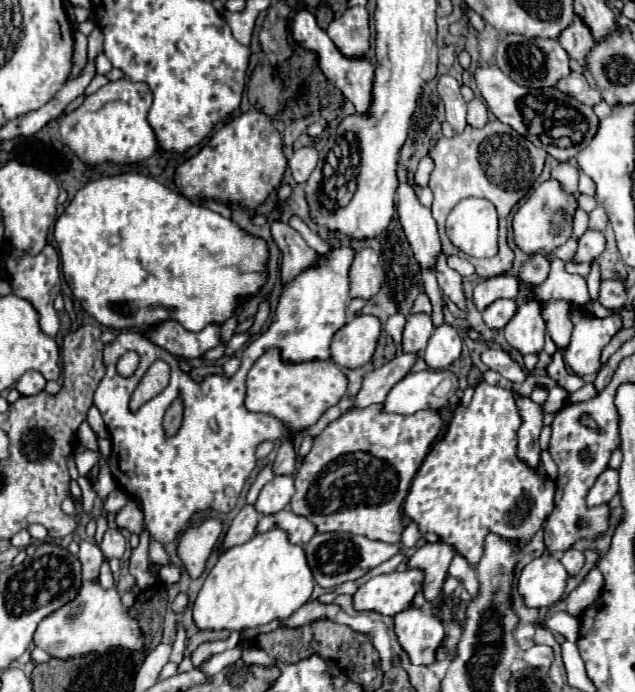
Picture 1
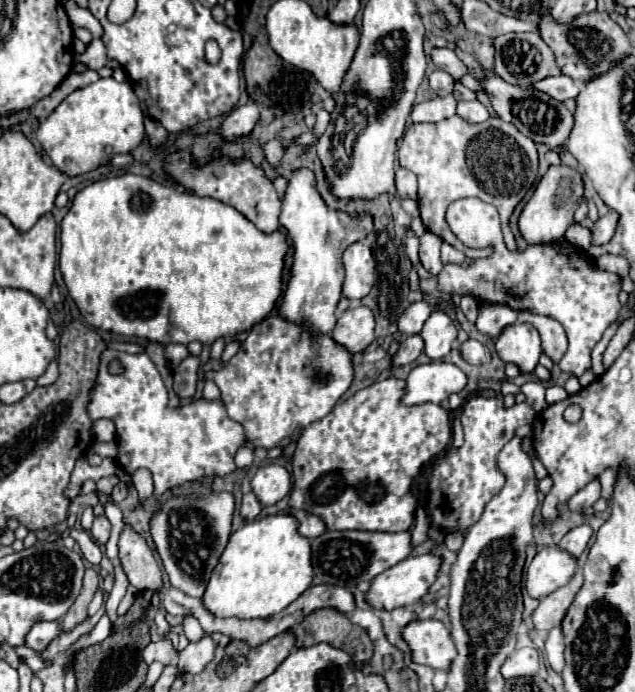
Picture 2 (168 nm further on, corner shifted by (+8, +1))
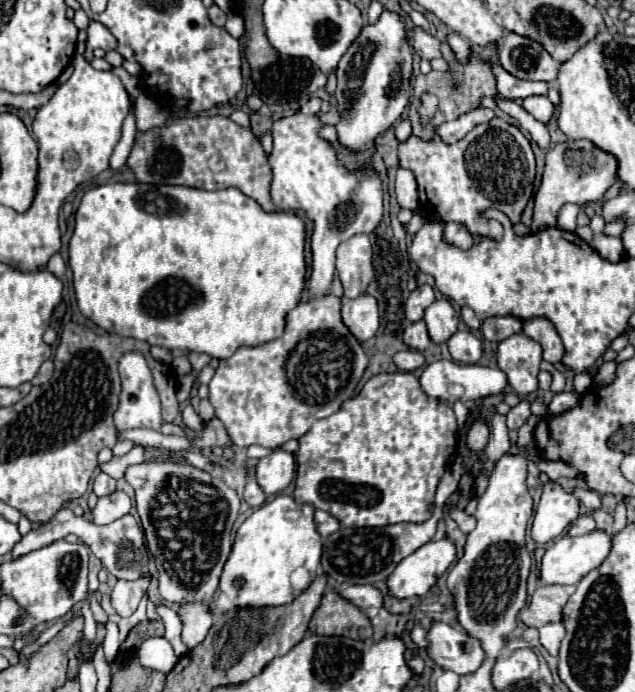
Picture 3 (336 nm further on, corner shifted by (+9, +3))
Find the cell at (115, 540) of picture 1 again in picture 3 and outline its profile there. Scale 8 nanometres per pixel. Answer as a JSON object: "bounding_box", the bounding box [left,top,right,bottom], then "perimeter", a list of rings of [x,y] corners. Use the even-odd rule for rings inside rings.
{"bounding_box":[92,491,130,525],"perimeter":[[[114,491],[98,499],[96,507],[92,509],[92,519],[94,523],[106,525],[106,523],[112,523],[114,519],[120,519],[128,511],[130,511],[130,497],[124,491]]]}

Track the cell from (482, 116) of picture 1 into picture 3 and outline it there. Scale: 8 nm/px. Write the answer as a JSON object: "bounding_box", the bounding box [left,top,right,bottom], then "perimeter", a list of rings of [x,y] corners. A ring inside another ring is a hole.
{"bounding_box":[438,109,494,143],"perimeter":[[[480,109],[480,111],[470,111],[468,115],[462,115],[456,121],[448,121],[442,123],[438,127],[438,135],[444,143],[456,143],[460,141],[468,131],[472,131],[476,125],[480,123],[488,123],[490,119],[494,119],[494,111],[492,109]]]}

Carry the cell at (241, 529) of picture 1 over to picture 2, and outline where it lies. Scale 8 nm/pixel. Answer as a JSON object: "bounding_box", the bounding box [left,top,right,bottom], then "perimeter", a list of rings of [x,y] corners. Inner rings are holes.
{"bounding_box":[239,493,261,521],"perimeter":[[[253,493],[243,495],[239,513],[241,513],[241,517],[243,517],[245,521],[253,521],[253,519],[255,519],[255,517],[261,513],[261,505],[259,505],[259,501],[255,499],[255,495],[253,495]]]}

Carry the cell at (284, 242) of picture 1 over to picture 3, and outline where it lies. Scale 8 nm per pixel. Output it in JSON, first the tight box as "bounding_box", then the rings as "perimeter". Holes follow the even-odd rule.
{"bounding_box":[126,115,276,213],"perimeter":[[[222,115],[172,117],[160,127],[138,131],[126,165],[138,183],[186,185],[206,191],[236,187],[244,195],[256,199],[264,211],[272,213],[276,209],[270,199],[272,173],[260,141],[250,127],[240,127]]]}

